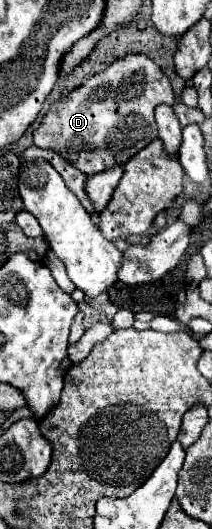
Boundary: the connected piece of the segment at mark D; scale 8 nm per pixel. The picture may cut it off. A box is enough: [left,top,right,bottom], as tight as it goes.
[33,53,175,175]

